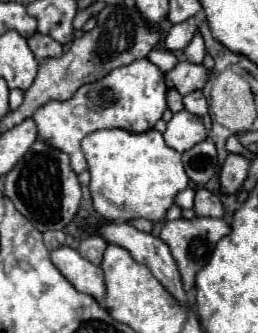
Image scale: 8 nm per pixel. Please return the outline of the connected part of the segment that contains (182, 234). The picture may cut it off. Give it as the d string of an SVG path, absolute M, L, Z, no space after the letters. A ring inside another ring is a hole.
M195 217L195 219L165 221L159 237L169 245L171 255L173 255L173 259L175 259L179 271L181 271L183 287L187 291L193 291L197 271L203 269L203 265L207 265L207 261L211 259L211 253L213 253L213 249L217 245L217 241L221 237L225 237L229 231L231 231L231 227L223 219L213 219L213 217Z

